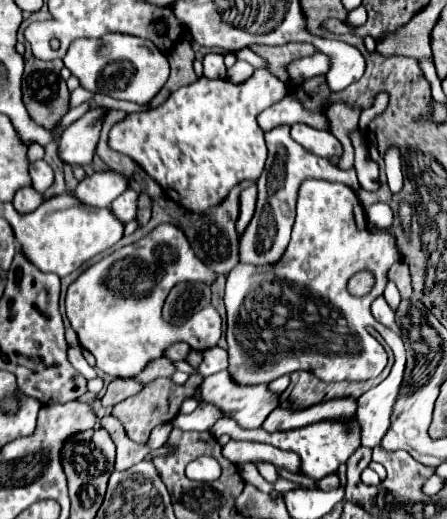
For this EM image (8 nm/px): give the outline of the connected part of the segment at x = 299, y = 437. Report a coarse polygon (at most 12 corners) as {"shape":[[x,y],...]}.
{"shape":[[230,417],[210,431],[300,457],[300,475],[336,473],[360,447],[360,423],[246,431]]}

